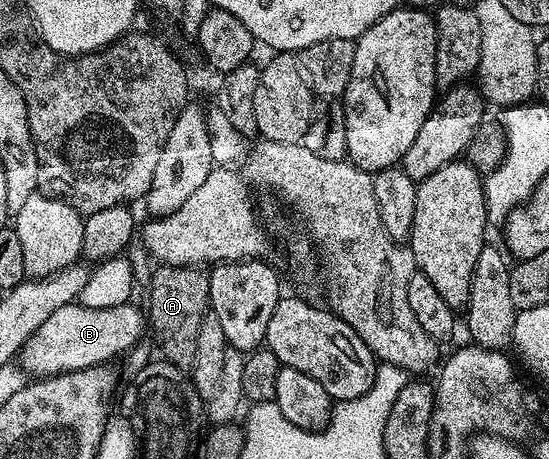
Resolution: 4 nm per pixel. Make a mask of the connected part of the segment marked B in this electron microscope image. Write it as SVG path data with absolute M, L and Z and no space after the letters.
M79 303L58 307L56 311L32 335L18 354L19 364L25 374L36 379L57 377L59 373L73 373L79 369L89 369L95 365L107 366L115 357L123 355L127 349L132 349L140 341L140 336L146 333L146 317L143 312L135 309L135 304L115 305L91 309Z

